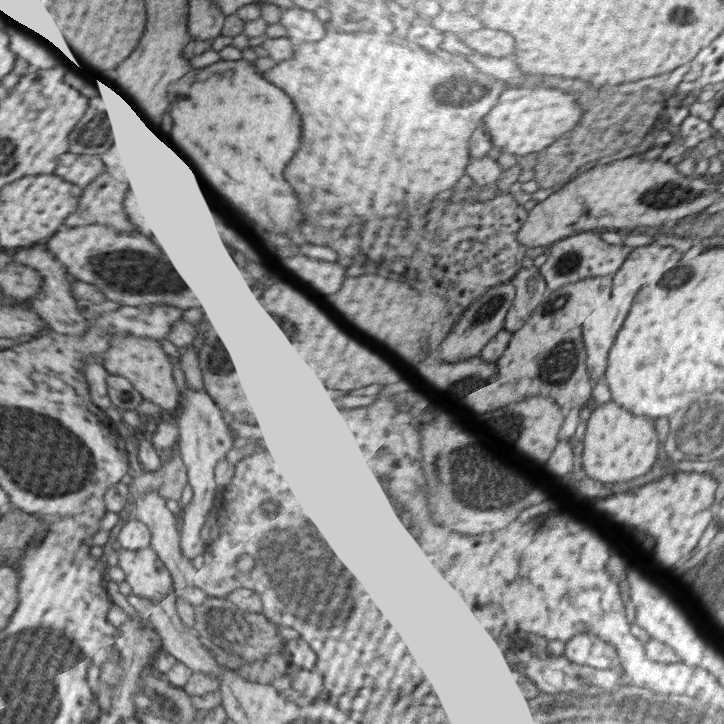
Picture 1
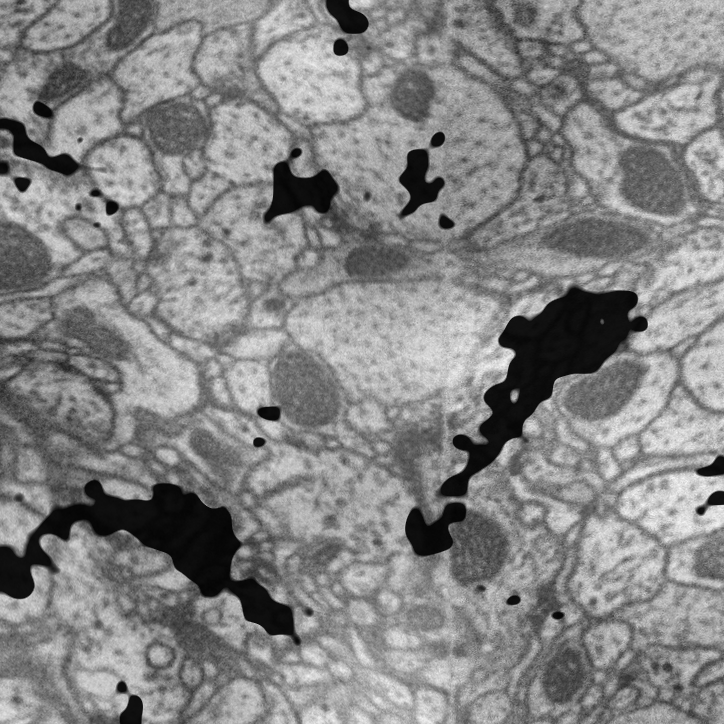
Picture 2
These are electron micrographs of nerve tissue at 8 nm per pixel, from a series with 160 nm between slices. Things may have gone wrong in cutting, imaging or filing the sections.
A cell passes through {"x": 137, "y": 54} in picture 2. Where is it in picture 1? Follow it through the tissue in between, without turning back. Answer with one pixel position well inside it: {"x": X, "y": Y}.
{"x": 2, "y": 153}

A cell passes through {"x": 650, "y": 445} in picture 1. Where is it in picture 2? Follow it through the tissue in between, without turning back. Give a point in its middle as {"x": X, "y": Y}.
{"x": 682, "y": 430}

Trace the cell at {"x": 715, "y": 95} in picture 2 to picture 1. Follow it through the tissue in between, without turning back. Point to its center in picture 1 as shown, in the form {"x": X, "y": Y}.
{"x": 532, "y": 119}

